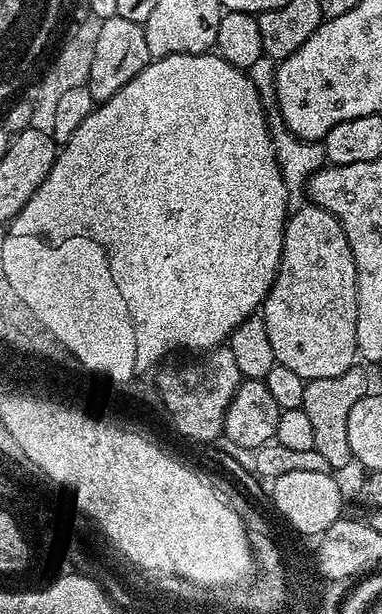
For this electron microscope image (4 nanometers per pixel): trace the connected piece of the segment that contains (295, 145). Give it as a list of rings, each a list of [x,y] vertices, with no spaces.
[[[261,57],[254,64],[249,64],[246,70],[253,88],[257,88],[257,96],[263,105],[263,111],[267,113],[267,127],[271,133],[271,143],[275,145],[275,159],[281,172],[281,180],[285,180],[285,192],[287,193],[288,211],[300,210],[308,201],[307,185],[309,180],[318,170],[322,170],[327,162],[327,154],[323,150],[322,141],[307,142],[303,138],[296,136],[289,124],[281,116],[281,108],[277,100],[277,63],[269,57]]]

